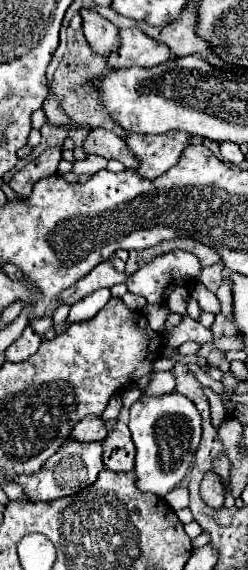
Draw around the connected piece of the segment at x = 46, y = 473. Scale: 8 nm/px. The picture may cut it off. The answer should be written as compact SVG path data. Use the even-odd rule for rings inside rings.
M66 440L50 460L36 472L34 476L18 476L16 484L22 486L24 496L30 502L50 502L62 496L70 496L74 492L80 492L82 488L96 482L98 474L106 466L102 464L102 444L100 442L80 442L80 440Z

